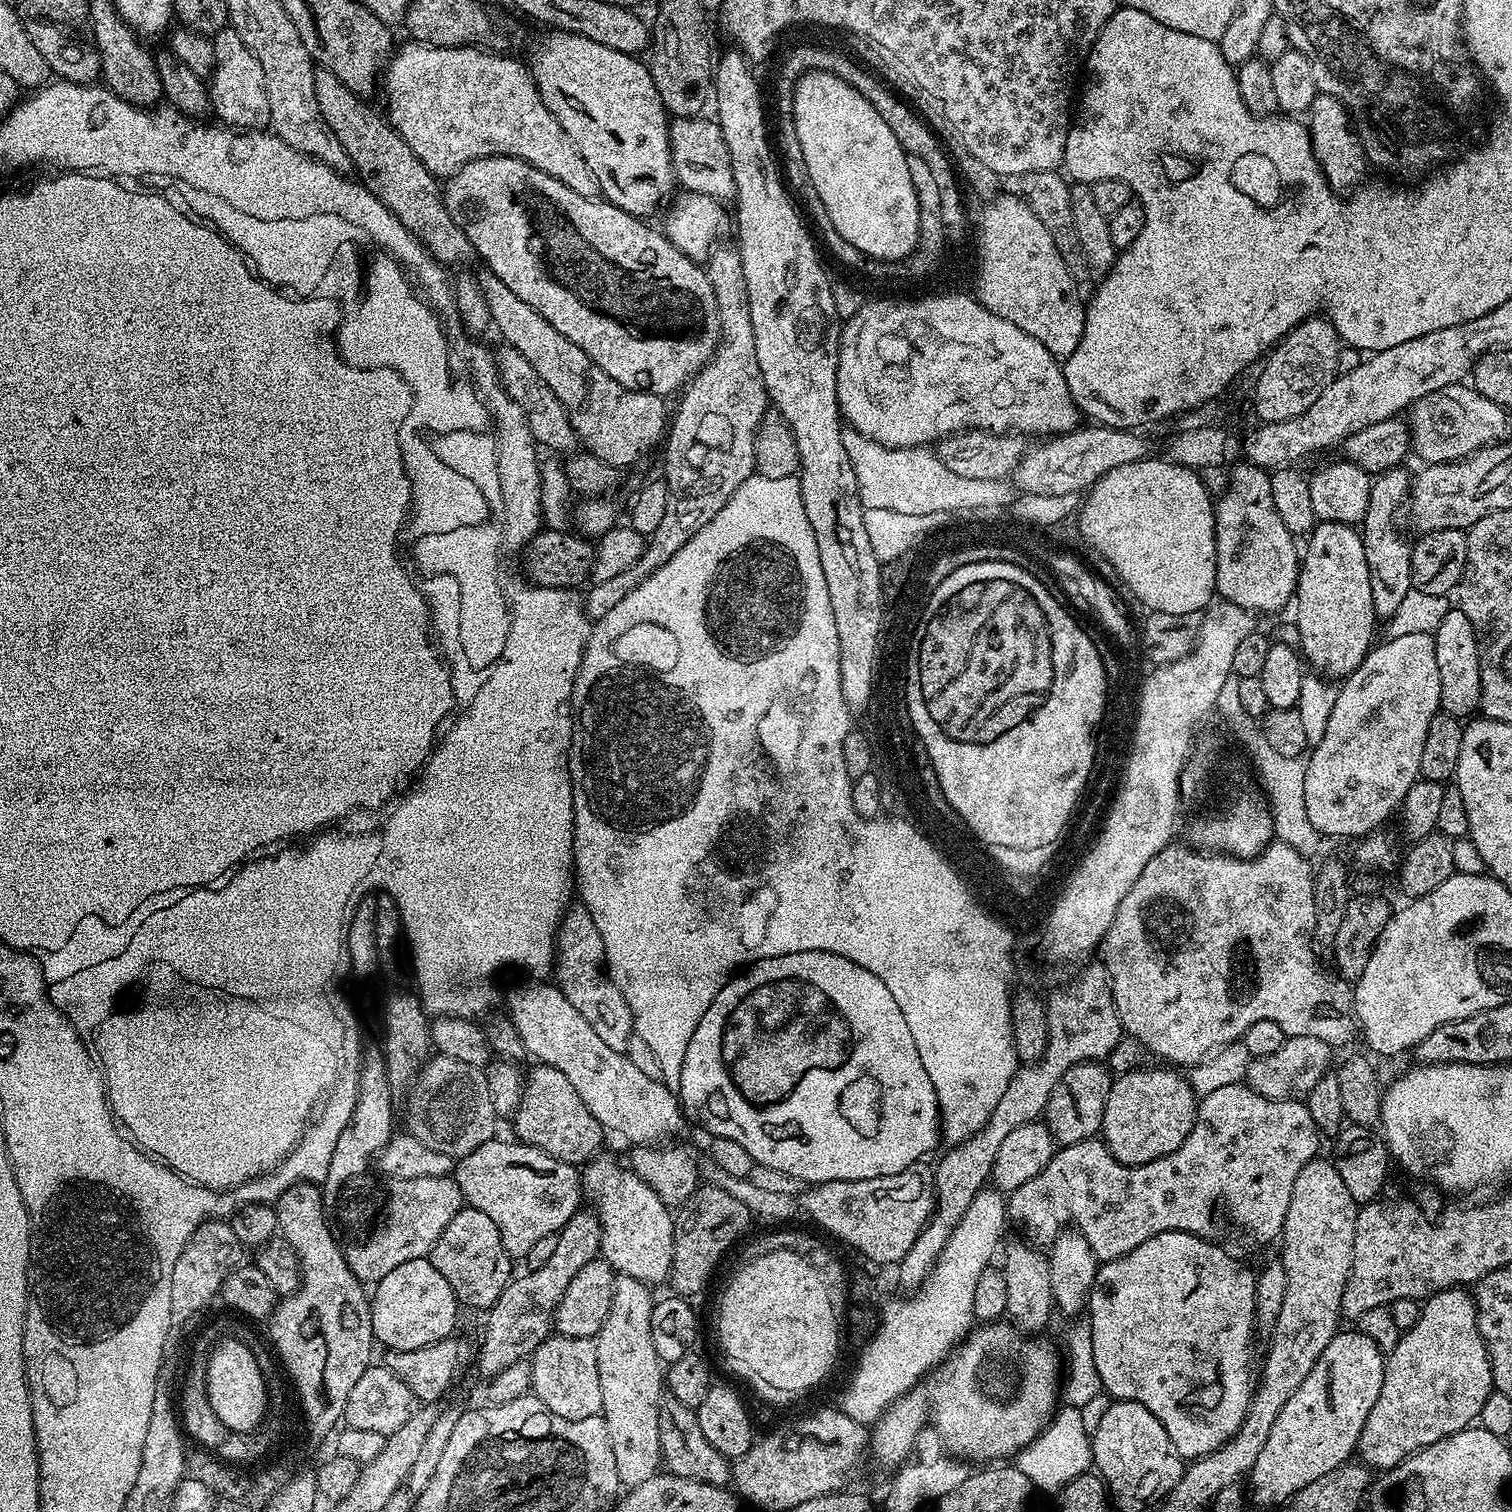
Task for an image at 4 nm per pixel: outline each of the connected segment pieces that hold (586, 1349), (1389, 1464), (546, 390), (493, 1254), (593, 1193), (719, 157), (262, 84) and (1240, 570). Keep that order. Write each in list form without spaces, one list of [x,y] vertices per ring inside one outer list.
[[[552,1334],[537,1346],[530,1357],[531,1395],[545,1404],[558,1418],[581,1420],[602,1413],[602,1386],[598,1382],[598,1354],[592,1338],[570,1338]]]
[[[1460,1286],[1436,1292],[1423,1301],[1418,1322],[1414,1322],[1414,1326],[1401,1335],[1398,1346],[1387,1353],[1378,1402],[1374,1402],[1374,1410],[1370,1410],[1366,1426],[1362,1426],[1359,1459],[1372,1470],[1396,1468],[1405,1458],[1421,1452],[1426,1446],[1475,1425],[1493,1391],[1492,1367],[1484,1339],[1478,1330],[1473,1293]]]
[[[504,346],[501,347],[499,356],[498,352],[498,371],[500,374],[500,385],[508,393],[509,398],[519,406],[524,412],[524,417],[528,420],[528,429],[532,431],[532,438],[536,441],[541,449],[549,448],[552,452],[564,452],[571,454],[577,451],[578,437],[576,431],[570,426],[570,418],[567,410],[558,402],[554,390],[538,378],[534,366],[518,354],[518,350]]]
[[[461,1206],[458,1214],[450,1218],[446,1230],[442,1230],[438,1242],[434,1242],[430,1259],[434,1270],[450,1282],[457,1301],[472,1308],[490,1309],[514,1276],[514,1260],[502,1246],[498,1226],[477,1208]]]
[[[597,1154],[592,1157],[591,1160],[588,1161],[587,1164],[583,1165],[582,1168],[582,1192],[586,1197],[587,1203],[588,1200],[593,1204],[591,1207],[594,1209],[595,1216],[600,1221],[600,1249],[599,1255],[602,1259],[610,1265],[613,1272],[622,1275],[629,1276],[630,1278],[638,1278],[642,1283],[649,1286],[657,1286],[656,1284],[660,1284],[669,1279],[671,1270],[672,1270],[672,1255],[674,1254],[674,1216],[670,1211],[669,1205],[665,1204],[664,1199],[661,1198],[658,1193],[655,1192],[647,1184],[646,1181],[643,1180],[636,1172],[632,1171],[632,1169],[623,1164],[620,1165],[618,1161],[615,1160],[612,1156],[604,1156],[605,1154]]]
[[[676,118],[669,123],[668,141],[672,147],[672,171],[677,185],[684,192],[696,192],[721,202],[735,197],[734,170],[730,166],[730,154],[722,138],[722,130],[715,119]]]
[[[229,26],[217,32],[212,40],[214,54],[216,55],[216,65],[210,77],[211,111],[216,114],[220,122],[229,128],[237,130],[264,130],[272,123],[270,118],[270,97],[266,94],[266,74],[262,74],[262,66],[258,58],[242,42],[242,38],[237,34],[236,29]]]
[[[1249,467],[1248,480],[1233,479],[1214,504],[1216,514],[1216,592],[1221,601],[1242,606],[1247,612],[1280,612],[1289,607],[1296,595],[1296,580],[1300,577],[1298,540],[1278,518],[1274,510],[1274,494],[1270,490],[1270,476],[1265,469]]]

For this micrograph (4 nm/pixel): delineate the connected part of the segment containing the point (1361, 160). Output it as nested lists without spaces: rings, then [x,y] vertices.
[[[1317,91],[1312,107],[1306,113],[1306,127],[1308,137],[1312,140],[1312,152],[1333,192],[1344,194],[1355,189],[1365,179],[1366,157],[1354,121],[1343,102],[1330,94]]]

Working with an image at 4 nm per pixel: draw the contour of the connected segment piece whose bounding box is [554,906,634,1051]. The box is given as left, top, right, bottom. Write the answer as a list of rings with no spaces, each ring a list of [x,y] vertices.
[[[583,906],[569,907],[560,920],[556,931],[554,980],[560,992],[570,1002],[570,1006],[574,1006],[574,1010],[578,1010],[578,1014],[582,1014],[586,1022],[590,1022],[598,1038],[602,1038],[602,1042],[610,1049],[623,1051],[634,1034],[630,1006],[626,1006],[622,990],[618,990],[618,986],[614,986],[614,982],[608,977],[604,963],[602,934],[598,934],[594,918],[590,918]]]

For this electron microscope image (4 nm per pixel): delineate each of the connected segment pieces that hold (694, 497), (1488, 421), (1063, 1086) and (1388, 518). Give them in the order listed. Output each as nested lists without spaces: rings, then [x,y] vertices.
[[[736,246],[724,247],[713,248],[711,256],[706,261],[708,281],[714,290],[714,302],[718,306],[720,341],[708,365],[683,389],[679,397],[680,405],[674,408],[674,415],[671,417],[670,427],[662,444],[662,449],[664,448],[662,479],[668,485],[666,514],[662,514],[662,522],[658,522],[658,530],[654,530],[654,534],[647,541],[644,556],[637,564],[630,570],[618,574],[618,578],[610,578],[610,582],[592,584],[589,587],[588,596],[583,597],[584,615],[589,621],[595,622],[610,614],[610,610],[614,610],[614,606],[618,606],[618,602],[622,602],[622,598],[630,594],[630,590],[637,588],[651,572],[658,570],[671,556],[678,554],[678,550],[682,550],[682,546],[686,546],[686,542],[690,542],[690,538],[694,538],[694,534],[698,534],[698,530],[702,530],[702,526],[706,526],[706,522],[710,522],[710,518],[714,518],[714,514],[718,514],[718,510],[722,510],[722,506],[730,502],[734,490],[738,490],[742,482],[746,482],[754,475],[756,427],[768,411],[770,401],[768,391],[764,389],[764,379],[758,370],[758,350],[754,346],[754,326],[750,322],[746,270],[742,270],[740,249]]]
[[[1467,383],[1442,386],[1442,390],[1426,394],[1426,398],[1418,398],[1407,413],[1411,451],[1417,452],[1425,465],[1449,464],[1451,460],[1460,460],[1479,448],[1509,439],[1508,416],[1505,409],[1478,394],[1478,390]]]
[[[1087,1060],[1084,1064],[1070,1066],[1070,1070],[1066,1070],[1066,1074],[1062,1074],[1060,1082],[1054,1086],[1048,1104],[1044,1107],[1042,1120],[1047,1124],[1057,1145],[1077,1144],[1093,1139],[1100,1132],[1106,1098],[1113,1081],[1113,1077],[1108,1076],[1106,1065],[1104,1062]]]
[[[1400,466],[1388,468],[1373,479],[1372,489],[1370,490],[1370,506],[1366,510],[1362,521],[1366,566],[1370,566],[1370,594],[1374,594],[1374,610],[1377,617],[1380,618],[1392,616],[1394,610],[1398,610],[1398,606],[1402,606],[1402,598],[1406,598],[1406,594],[1413,591],[1412,571],[1410,570],[1412,544],[1409,541],[1404,541],[1403,534],[1396,529],[1396,511],[1405,507],[1410,487],[1409,473],[1404,473],[1402,469],[1403,467]]]

